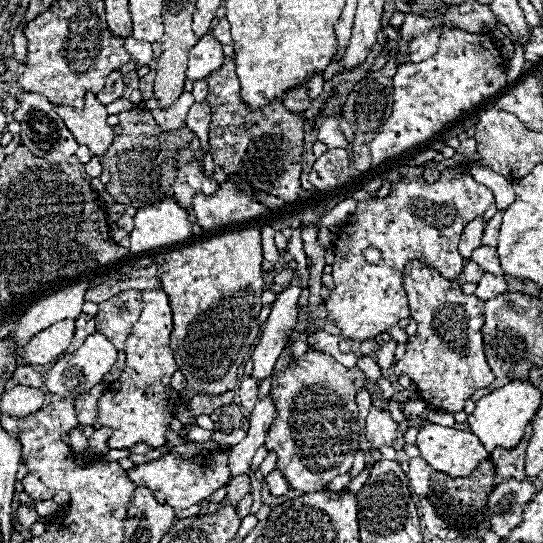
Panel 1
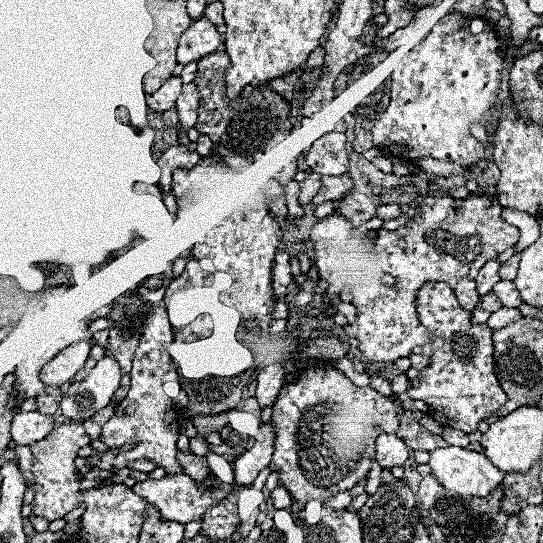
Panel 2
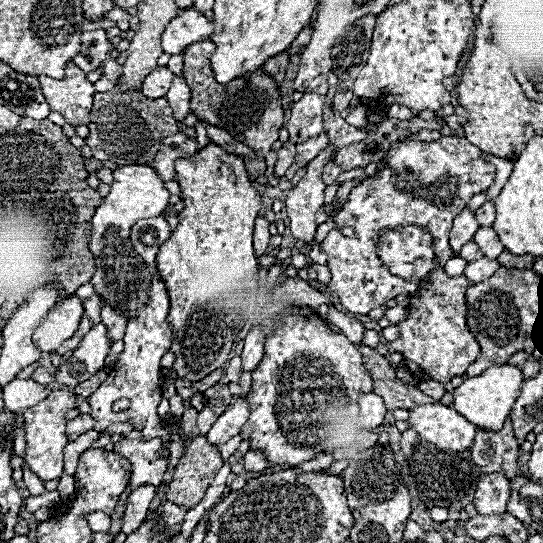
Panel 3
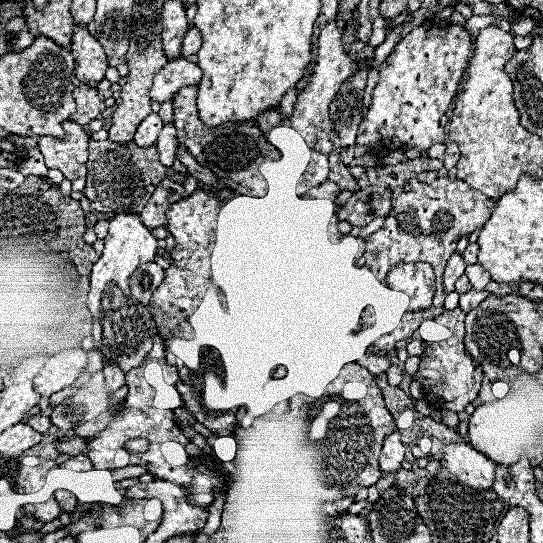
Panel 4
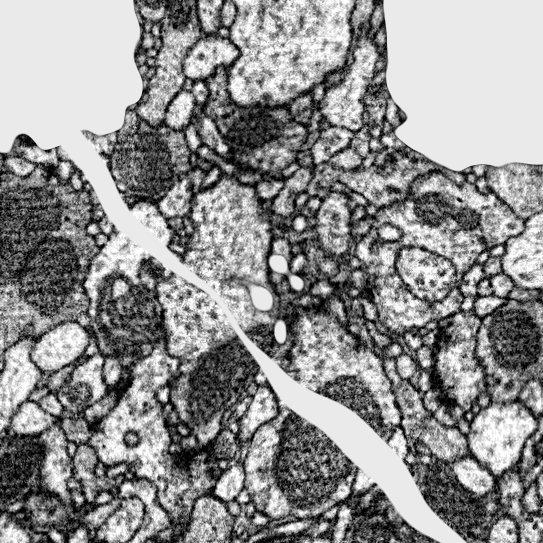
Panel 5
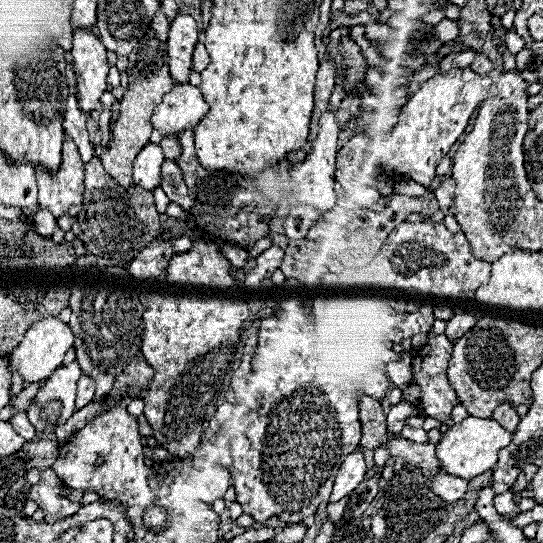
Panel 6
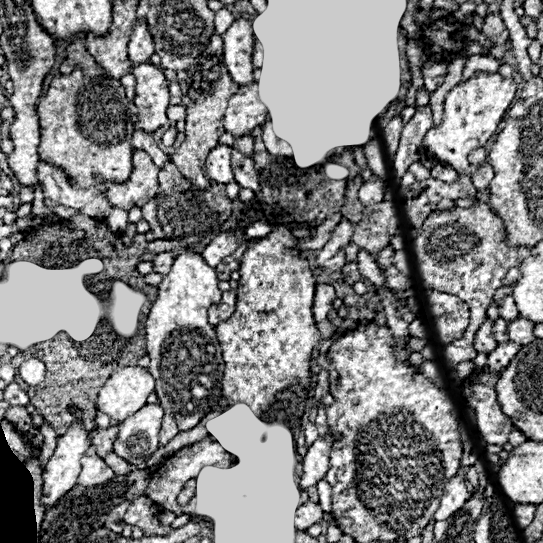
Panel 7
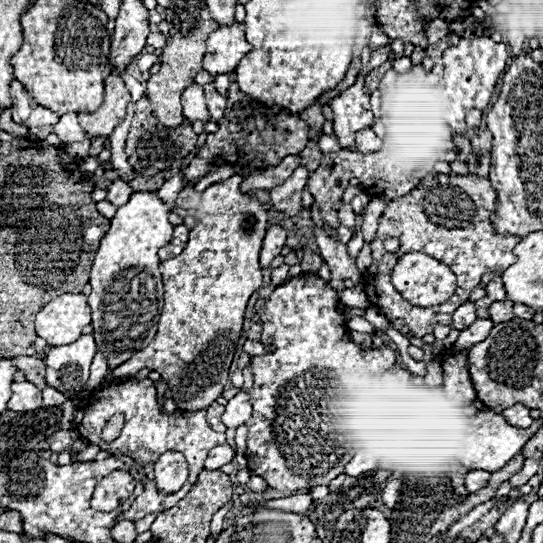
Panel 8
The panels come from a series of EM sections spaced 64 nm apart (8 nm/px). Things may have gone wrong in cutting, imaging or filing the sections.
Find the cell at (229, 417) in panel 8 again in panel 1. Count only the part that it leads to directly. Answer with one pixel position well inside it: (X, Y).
(285, 314)

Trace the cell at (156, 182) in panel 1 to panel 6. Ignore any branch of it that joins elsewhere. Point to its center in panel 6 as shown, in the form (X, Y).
(114, 224)

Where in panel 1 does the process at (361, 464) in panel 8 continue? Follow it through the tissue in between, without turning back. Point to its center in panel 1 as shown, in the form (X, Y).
(381, 430)

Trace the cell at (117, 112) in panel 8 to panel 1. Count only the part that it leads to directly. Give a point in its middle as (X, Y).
(90, 127)

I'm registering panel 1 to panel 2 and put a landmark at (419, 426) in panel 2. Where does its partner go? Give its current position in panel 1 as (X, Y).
(407, 407)

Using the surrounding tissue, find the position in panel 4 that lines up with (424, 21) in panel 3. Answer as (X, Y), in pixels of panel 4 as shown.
(420, 61)

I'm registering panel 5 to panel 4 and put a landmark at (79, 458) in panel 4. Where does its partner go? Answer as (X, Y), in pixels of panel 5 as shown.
(87, 446)

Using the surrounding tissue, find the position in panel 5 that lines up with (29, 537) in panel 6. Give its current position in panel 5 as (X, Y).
(70, 514)

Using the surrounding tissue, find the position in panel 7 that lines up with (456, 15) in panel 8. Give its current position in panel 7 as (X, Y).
(459, 59)

